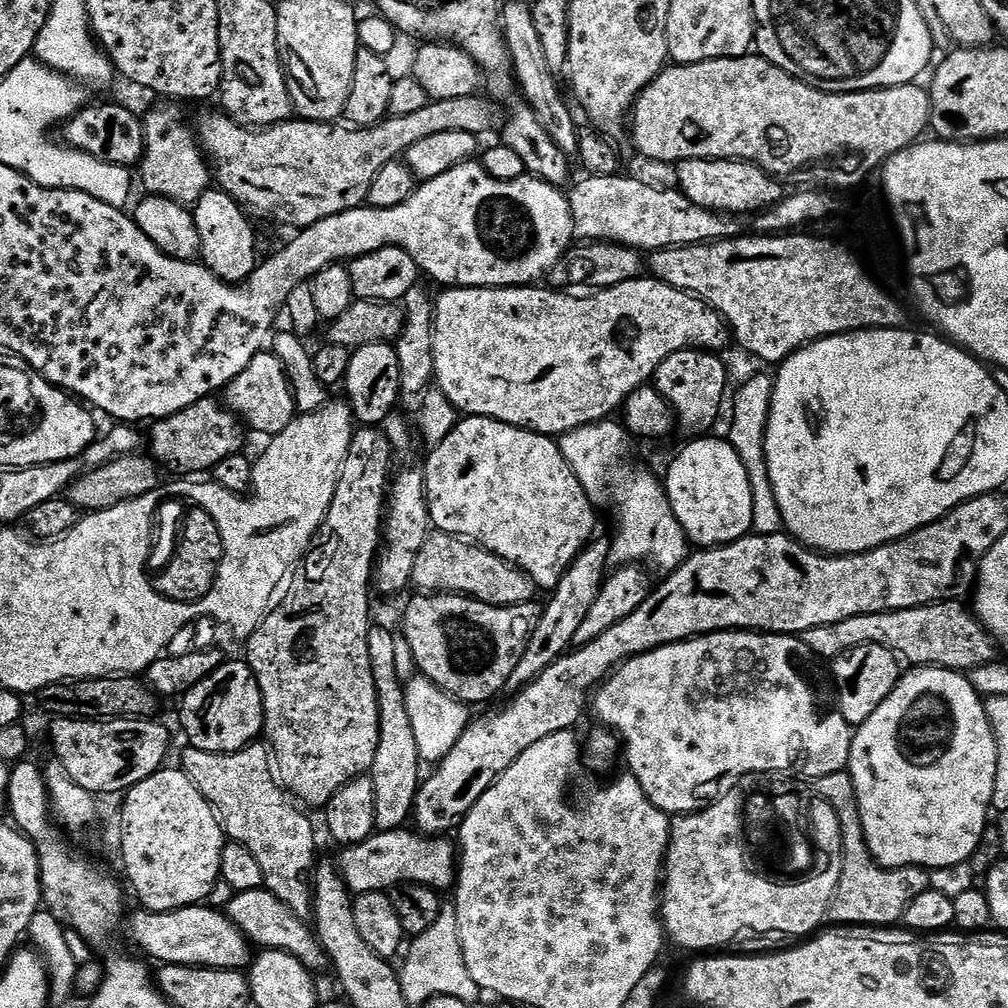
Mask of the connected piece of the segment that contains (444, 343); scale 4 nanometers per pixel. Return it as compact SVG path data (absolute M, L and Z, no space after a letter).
M641 278L638 280L631 280L630 282L622 282L618 286L613 288L602 288L593 291L591 294L584 294L584 297L579 300L579 295L569 294L564 290L553 290L548 286L525 286L522 288L448 288L441 296L435 297L434 303L436 306L436 317L434 318L434 370L436 371L434 377L435 387L441 392L448 401L456 408L457 413L464 416L489 416L495 420L501 420L507 424L514 425L515 428L525 428L527 432L537 432L543 436L550 436L553 438L559 438L565 436L570 430L576 430L578 426L586 426L587 424L593 424L599 420L609 419L613 414L619 413L624 407L624 399L632 393L636 388L643 388L655 377L656 367L661 364L664 359L670 354L675 352L683 352L688 350L721 350L728 344L730 344L730 329L727 324L724 323L724 317L720 313L714 311L710 304L704 303L698 296L692 295L691 292L684 292L681 288L675 288L669 284L664 284L661 280L655 278Z

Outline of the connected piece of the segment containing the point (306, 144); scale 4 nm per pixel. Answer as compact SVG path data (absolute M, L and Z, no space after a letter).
M477 94L466 98L429 99L422 110L401 116L389 115L372 128L354 128L340 122L320 124L316 120L293 118L282 124L273 124L270 128L255 130L231 120L223 111L215 110L201 114L196 128L194 124L194 132L200 147L204 149L219 191L233 196L249 213L257 212L268 220L285 224L291 230L299 230L314 226L314 222L322 222L322 218L361 207L367 201L370 186L374 186L374 178L378 178L378 170L390 162L400 160L410 150L410 146L422 142L422 138L447 134L453 130L466 130L466 134L484 138L487 132L495 128L497 131L502 124L502 115L496 108L499 108L497 101L487 95Z

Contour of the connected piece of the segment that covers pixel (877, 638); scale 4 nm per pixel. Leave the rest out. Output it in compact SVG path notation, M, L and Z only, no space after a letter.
M959 599L940 600L937 604L914 606L906 610L862 614L858 618L846 618L846 622L834 622L830 626L818 626L802 634L802 644L816 656L825 656L831 662L846 650L873 644L888 648L897 657L909 660L912 666L951 668L965 674L978 666L986 666L997 659L998 645L984 625Z

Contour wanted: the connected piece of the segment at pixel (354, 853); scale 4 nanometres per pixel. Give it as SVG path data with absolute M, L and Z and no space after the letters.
M397 830L394 832L377 831L366 842L349 844L338 859L341 876L348 884L349 892L388 892L396 884L425 884L428 888L437 890L451 889L456 883L456 870L458 867L458 848L444 836L426 836L419 831Z

